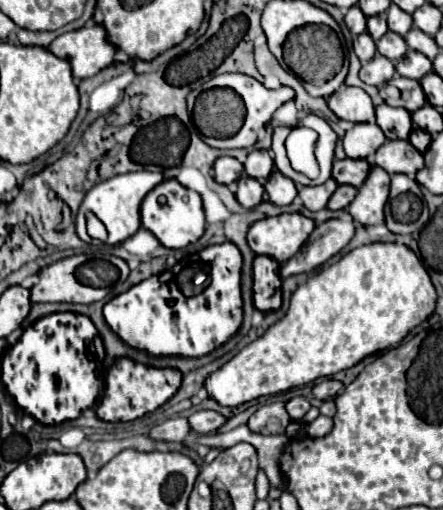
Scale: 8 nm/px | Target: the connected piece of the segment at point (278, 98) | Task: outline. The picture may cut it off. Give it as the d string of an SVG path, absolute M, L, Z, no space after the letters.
M222 73L222 75L214 75L212 79L210 79L207 83L204 83L203 86L193 89L187 96L187 109L191 114L195 101L204 90L212 89L214 87L230 87L230 89L234 89L242 99L244 99L244 105L246 105L246 119L244 119L244 125L242 125L242 129L234 135L234 137L228 137L228 139L220 139L220 141L204 141L206 145L210 145L210 147L216 147L216 149L240 149L240 147L252 147L254 143L256 143L256 135L258 135L258 131L270 121L270 117L274 115L274 111L282 105L282 103L286 103L286 101L290 101L290 99L294 99L294 91L290 89L290 87L280 87L280 89L276 89L276 91L272 91L272 89L266 89L262 83L258 83L256 79L252 79L252 77L248 77L248 75L242 75L242 73Z

